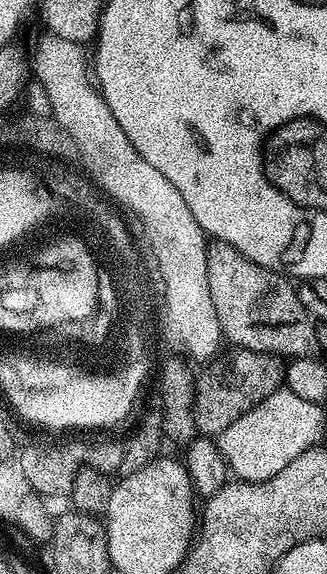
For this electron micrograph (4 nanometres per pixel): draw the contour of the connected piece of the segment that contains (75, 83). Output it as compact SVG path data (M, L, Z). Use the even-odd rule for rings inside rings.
M43 35L35 49L35 57L33 53L33 73L39 76L38 88L49 99L51 117L64 134L74 132L78 138L79 135L99 135L99 181L103 181L115 197L119 196L126 209L138 207L143 217L147 217L147 233L151 233L151 241L155 241L155 253L159 253L159 265L163 265L163 277L167 277L171 337L183 337L183 345L187 347L189 337L193 337L195 353L210 354L215 345L215 322L218 319L210 298L206 269L208 238L197 219L193 219L189 203L181 199L181 191L177 191L157 167L145 163L133 143L129 143L125 131L121 131L121 123L113 119L113 111L109 111L103 94L93 84L89 57L83 52L84 46L69 39Z

